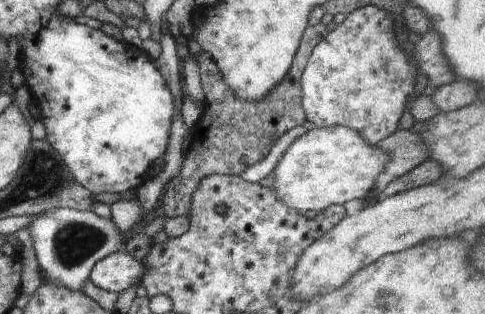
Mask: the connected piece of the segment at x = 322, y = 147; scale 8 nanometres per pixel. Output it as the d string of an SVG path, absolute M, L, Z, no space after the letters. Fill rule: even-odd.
M314 127L295 139L281 156L274 169L275 182L272 188L283 205L300 214L311 210L319 213L333 205L365 198L387 161L389 155L381 147L371 145L351 127Z

